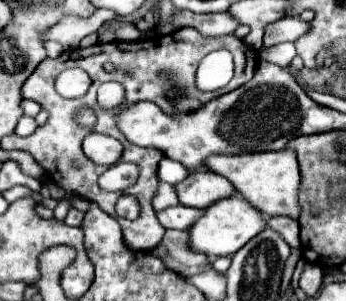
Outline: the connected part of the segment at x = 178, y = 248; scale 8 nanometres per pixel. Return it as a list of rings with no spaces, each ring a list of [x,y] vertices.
[[[166,231],[162,243],[158,247],[154,247],[152,251],[156,255],[162,257],[162,261],[174,269],[176,273],[190,277],[190,275],[198,275],[202,271],[212,269],[212,263],[206,255],[196,253],[190,249],[188,245],[190,235],[186,231]]]

